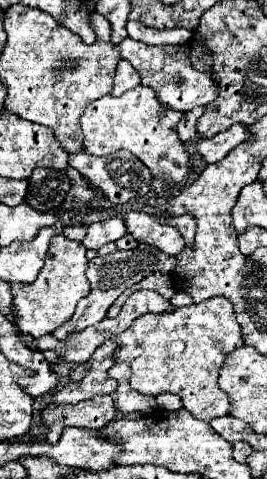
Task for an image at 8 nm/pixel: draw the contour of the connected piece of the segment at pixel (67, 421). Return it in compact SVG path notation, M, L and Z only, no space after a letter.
M96 395L76 405L46 407L42 411L42 419L50 425L46 441L56 443L64 427L102 429L110 423L110 419L114 419L114 415L116 415L116 407L110 395Z

